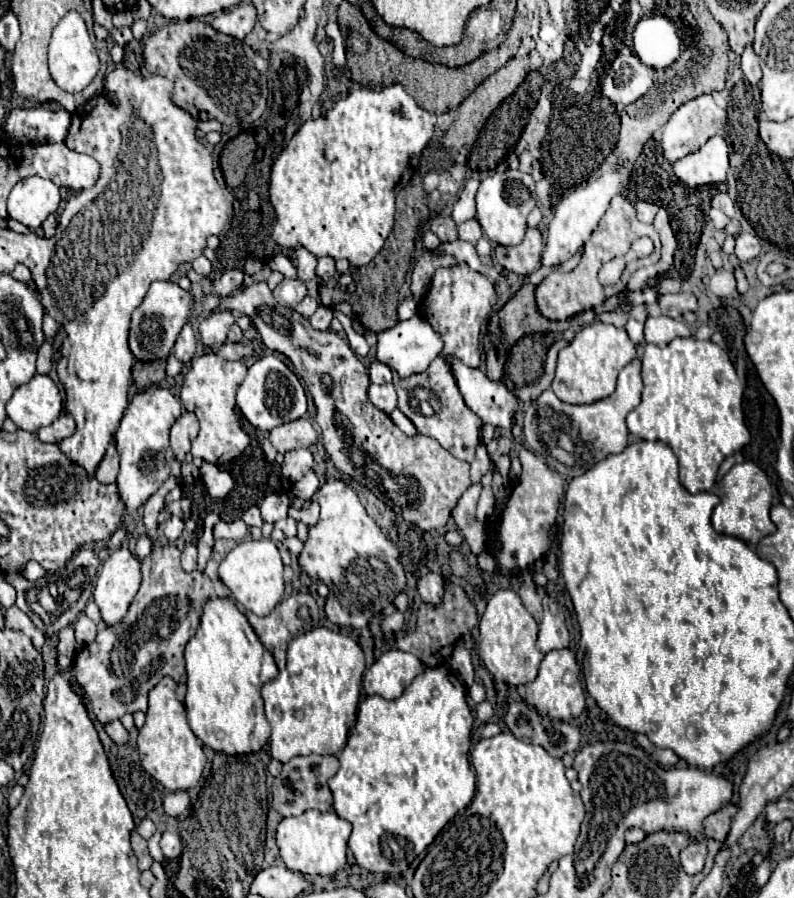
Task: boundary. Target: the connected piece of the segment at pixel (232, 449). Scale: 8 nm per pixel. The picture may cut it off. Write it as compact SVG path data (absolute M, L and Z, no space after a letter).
M203 354L201 358L191 362L191 368L185 372L185 382L181 388L181 402L189 412L195 412L201 430L193 440L191 454L215 466L223 466L237 458L247 446L249 436L243 432L239 424L239 416L235 412L235 394L239 384L247 374L245 362L229 362L217 354Z

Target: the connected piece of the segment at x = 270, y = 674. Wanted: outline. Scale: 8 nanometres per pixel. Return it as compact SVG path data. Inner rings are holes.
M231 598L205 602L199 628L185 646L187 722L195 736L213 750L225 754L257 752L265 748L271 734L259 688L277 676L277 664Z

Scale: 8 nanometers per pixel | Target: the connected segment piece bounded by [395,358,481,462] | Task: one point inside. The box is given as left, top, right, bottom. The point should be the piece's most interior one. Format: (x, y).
(431, 400)

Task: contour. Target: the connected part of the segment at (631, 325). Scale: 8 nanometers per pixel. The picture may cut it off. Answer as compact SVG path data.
M629 318L629 320L627 320L625 330L629 332L629 336L631 336L631 340L633 340L635 344L641 344L641 342L643 342L643 324L637 322L635 318Z

